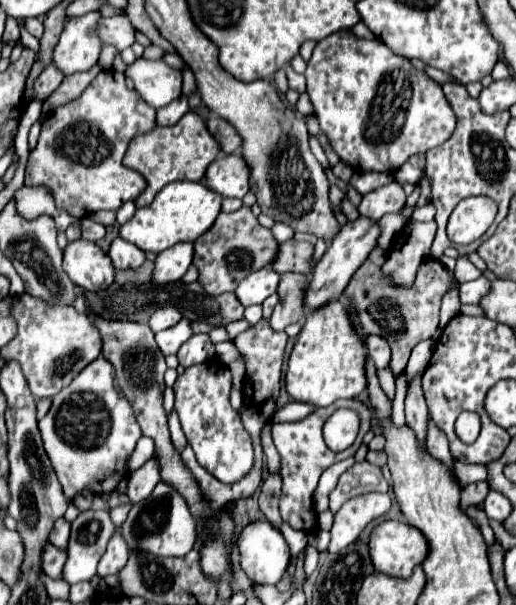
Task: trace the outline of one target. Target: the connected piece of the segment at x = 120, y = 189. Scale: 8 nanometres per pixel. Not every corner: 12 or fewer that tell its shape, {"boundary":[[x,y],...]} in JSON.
{"boundary":[[100,71],[42,123],[26,185],[74,217],[148,185],[122,157],[156,109]]}

